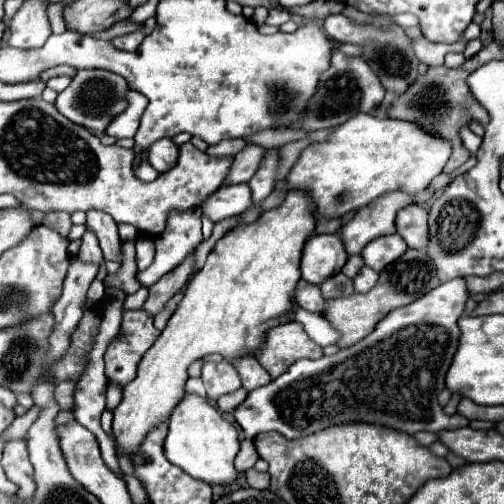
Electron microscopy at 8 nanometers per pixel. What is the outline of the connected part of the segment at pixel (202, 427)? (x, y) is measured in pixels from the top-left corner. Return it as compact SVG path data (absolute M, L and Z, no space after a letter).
M185 393L169 417L169 435L165 439L167 459L195 479L203 479L207 483L229 483L237 477L233 465L237 451L237 429L227 423L221 413L211 403L207 403L205 397Z

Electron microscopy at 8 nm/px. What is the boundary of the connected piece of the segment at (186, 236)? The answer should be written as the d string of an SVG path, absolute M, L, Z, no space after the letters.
M173 211L169 215L167 229L155 237L155 261L145 271L137 271L137 281L143 287L151 287L165 273L183 263L183 259L195 251L201 239L201 211Z

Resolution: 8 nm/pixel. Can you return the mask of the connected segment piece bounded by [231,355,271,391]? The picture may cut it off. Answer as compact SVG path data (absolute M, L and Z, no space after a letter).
M243 355L243 357L237 357L237 359L231 359L231 363L239 371L243 387L247 391L253 391L255 387L267 385L271 381L269 373L259 365L259 361L253 355Z

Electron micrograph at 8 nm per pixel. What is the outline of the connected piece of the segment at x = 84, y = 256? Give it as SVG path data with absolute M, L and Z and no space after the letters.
M87 231L83 235L83 243L81 243L81 249L77 253L77 259L83 263L97 263L97 265L103 263L103 251L101 251L101 247L91 231Z

